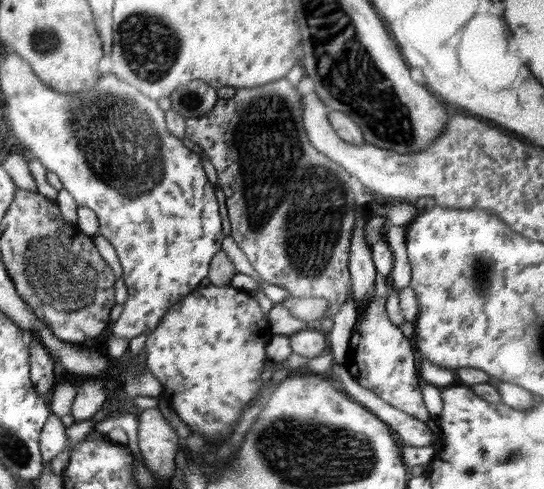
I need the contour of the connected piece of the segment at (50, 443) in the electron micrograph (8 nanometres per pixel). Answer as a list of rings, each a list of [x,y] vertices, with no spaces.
[[[50,414],[39,436],[43,469],[44,466],[51,463],[51,460],[55,456],[58,456],[58,454],[69,446],[69,440],[65,429],[75,422],[76,420],[71,415],[60,420],[54,414]]]

